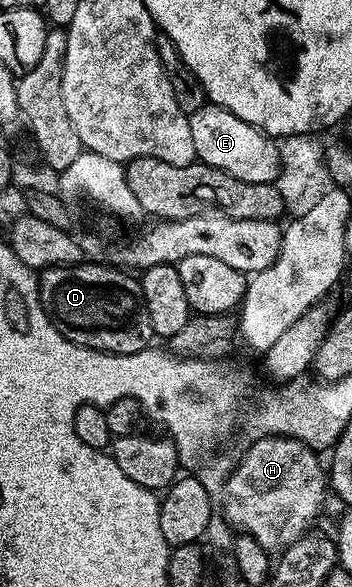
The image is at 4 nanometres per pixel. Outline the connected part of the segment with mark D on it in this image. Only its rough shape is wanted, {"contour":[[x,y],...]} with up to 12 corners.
{"contour":[[109,263],[37,274],[48,319],[95,353],[155,340],[142,282]]}

